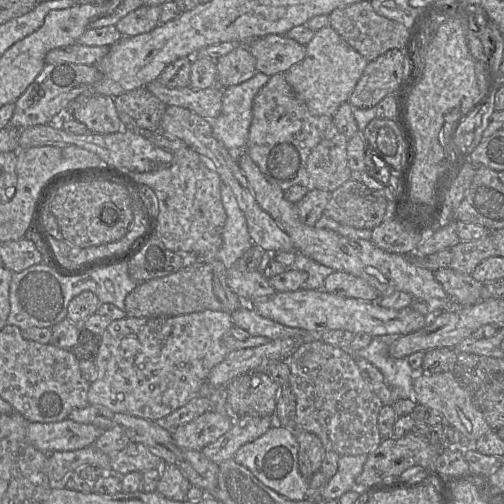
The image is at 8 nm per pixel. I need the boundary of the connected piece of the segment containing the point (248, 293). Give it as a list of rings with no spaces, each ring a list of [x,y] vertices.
[[[231,267],[227,270],[226,283],[239,297],[240,306],[249,310],[253,310],[252,301],[254,299],[270,297],[276,293],[263,272],[259,270],[240,272]]]

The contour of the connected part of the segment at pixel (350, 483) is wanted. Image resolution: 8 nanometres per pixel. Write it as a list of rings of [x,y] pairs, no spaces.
[[[367,455],[340,456],[336,474],[330,478],[322,491],[323,500],[339,498],[345,492],[355,488],[355,481],[361,474]]]

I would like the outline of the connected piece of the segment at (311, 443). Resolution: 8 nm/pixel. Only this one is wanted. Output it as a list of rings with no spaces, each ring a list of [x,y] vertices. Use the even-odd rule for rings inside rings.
[[[295,431],[298,442],[298,467],[305,479],[310,479],[320,470],[326,450],[315,434],[305,431]]]

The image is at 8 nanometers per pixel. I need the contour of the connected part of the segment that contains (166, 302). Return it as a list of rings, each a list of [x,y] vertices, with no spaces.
[[[188,260],[179,271],[170,275],[139,283],[125,298],[127,317],[174,317],[205,310],[223,311],[223,306],[213,289],[210,264],[200,260]]]

